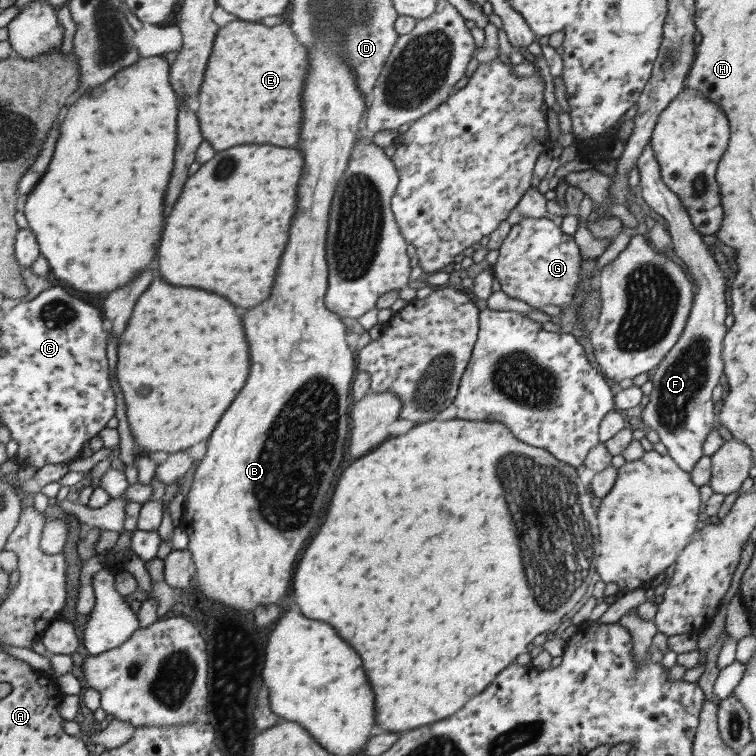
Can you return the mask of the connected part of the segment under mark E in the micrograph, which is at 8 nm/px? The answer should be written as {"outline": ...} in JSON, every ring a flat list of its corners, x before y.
{"outline":[[230,22,220,28,196,112,204,140,218,152,238,144,294,146,302,124,300,98,306,72,308,52,296,40,290,26,278,24,268,28,264,24]]}

